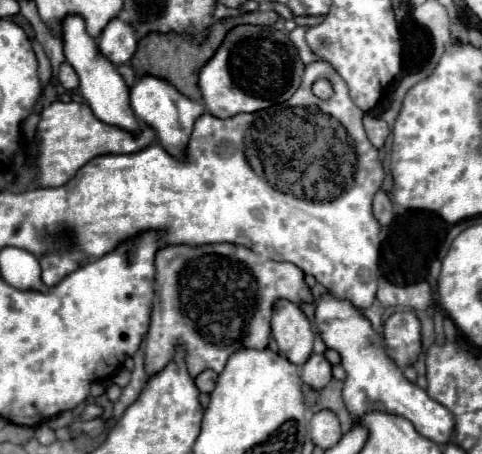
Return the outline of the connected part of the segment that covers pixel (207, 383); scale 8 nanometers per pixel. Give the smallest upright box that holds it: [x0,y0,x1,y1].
[195,370,217,394]

